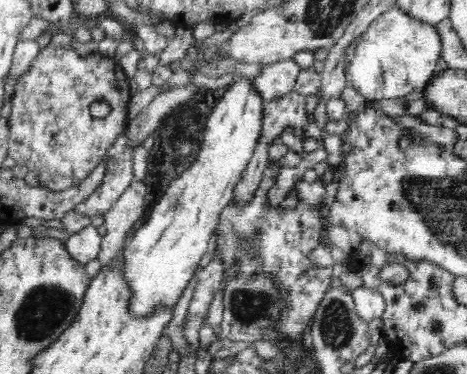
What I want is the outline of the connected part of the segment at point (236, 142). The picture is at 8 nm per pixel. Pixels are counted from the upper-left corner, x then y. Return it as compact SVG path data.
M245 76L235 79L231 87L223 91L223 97L219 99L211 115L207 117L201 153L198 153L195 161L185 172L169 183L165 193L151 209L147 221L143 222L143 225L124 243L126 280L131 286L131 292L134 293L131 299L131 309L139 316L149 313L159 304L174 307L189 285L189 281L193 279L197 265L207 251L209 241L219 226L221 213L232 201L235 184L241 179L241 174L245 171L257 145L262 130L264 102L263 96L255 88L253 79Z

